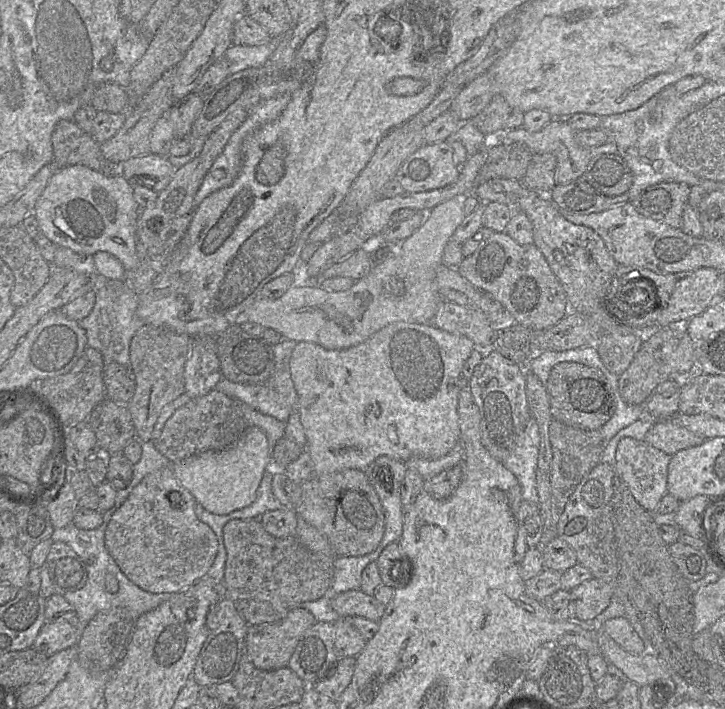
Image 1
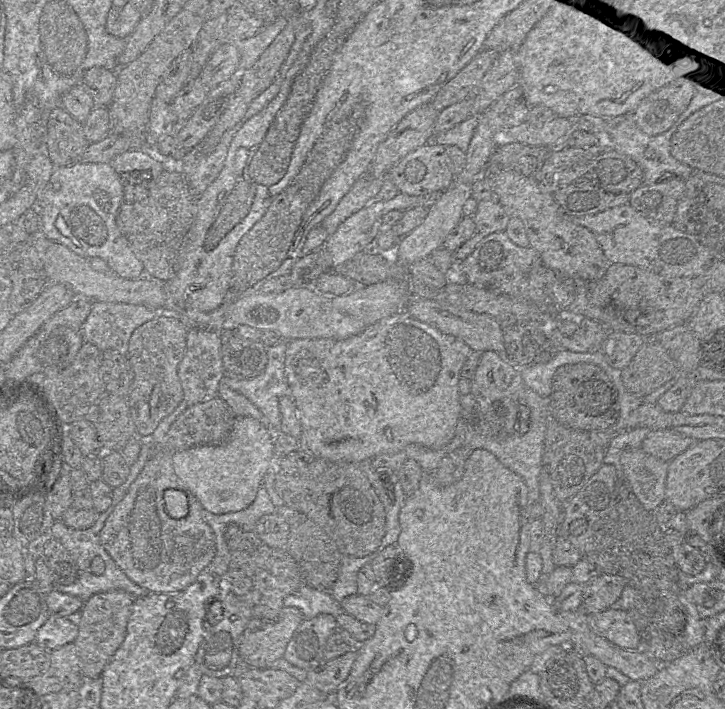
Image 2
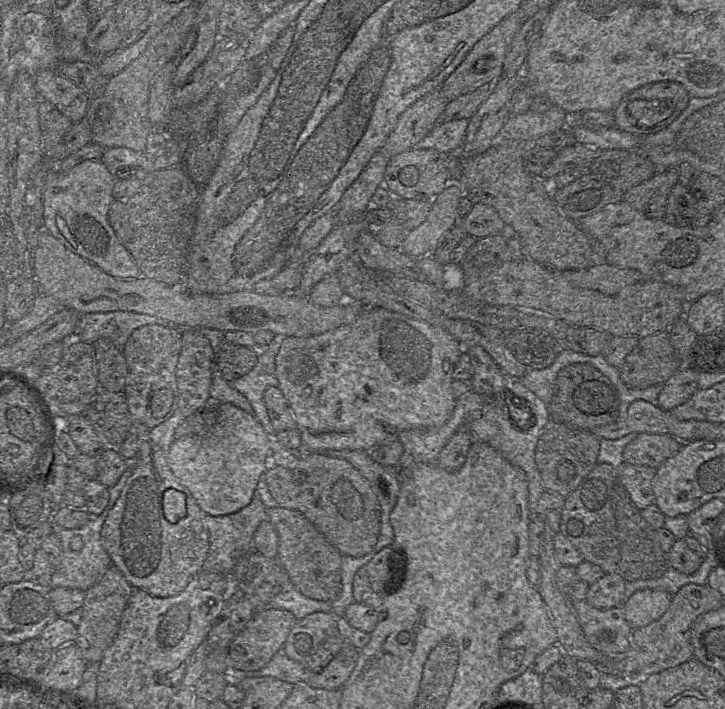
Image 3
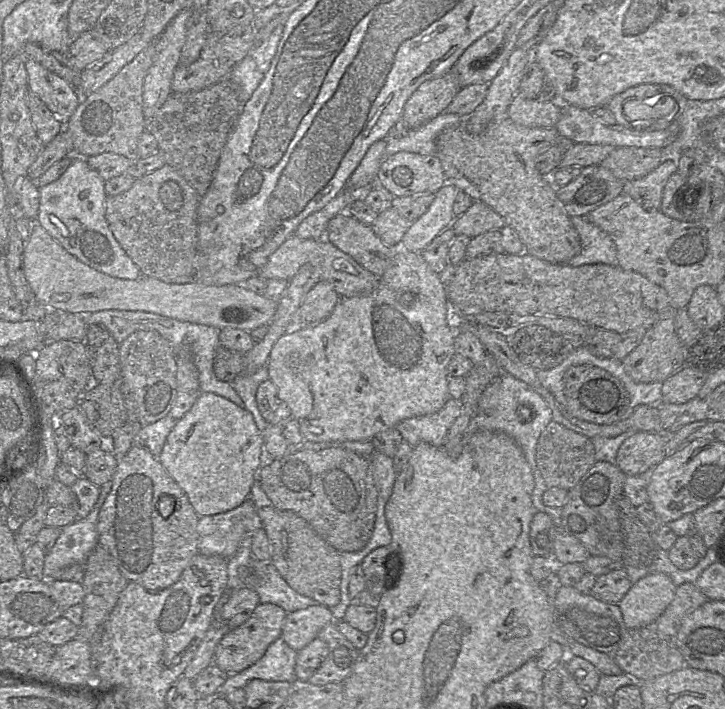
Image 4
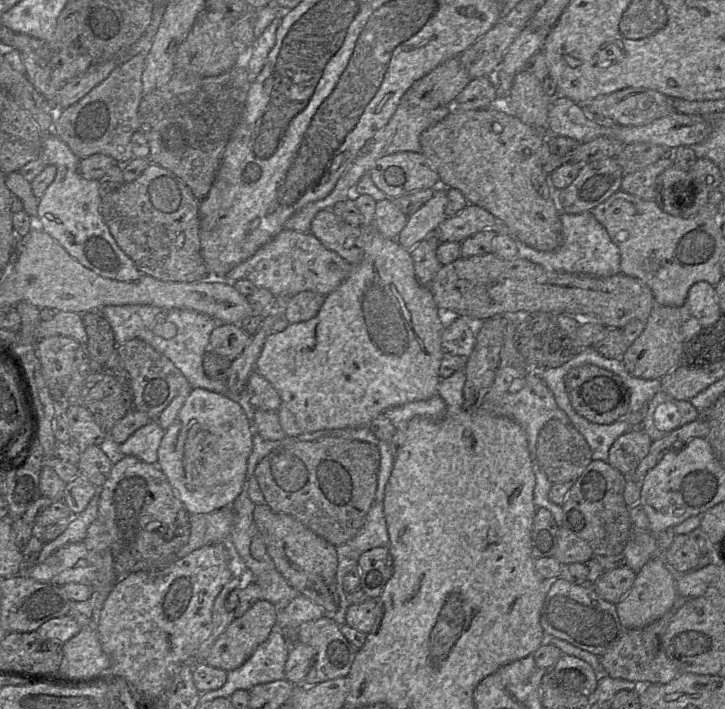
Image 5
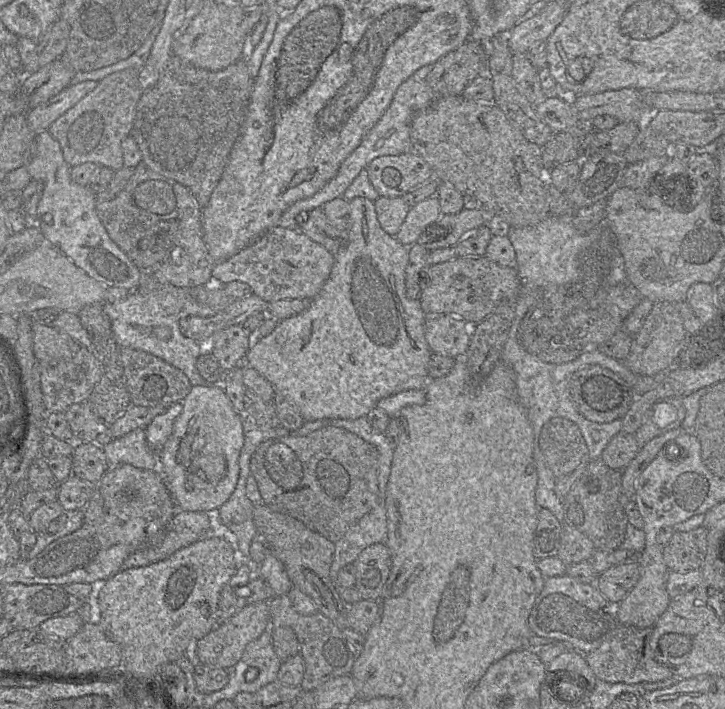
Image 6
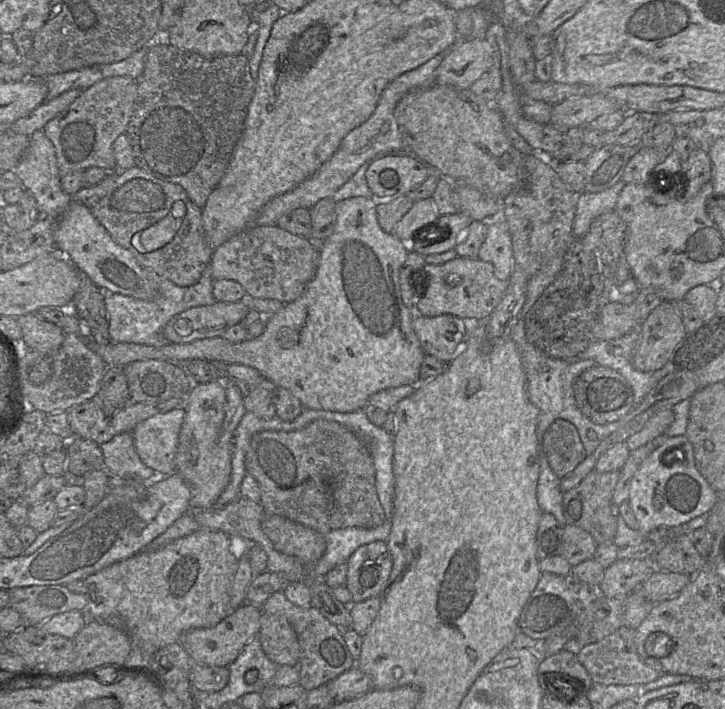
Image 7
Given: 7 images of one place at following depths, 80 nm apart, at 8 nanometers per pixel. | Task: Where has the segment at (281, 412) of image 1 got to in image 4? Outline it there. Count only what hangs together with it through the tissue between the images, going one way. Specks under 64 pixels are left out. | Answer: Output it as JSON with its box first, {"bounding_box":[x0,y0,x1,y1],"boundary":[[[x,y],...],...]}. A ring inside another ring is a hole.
{"bounding_box":[229,366,269,434],"boundary":[[[264,366],[251,375],[241,373],[232,382],[229,382],[243,401],[245,409],[253,416],[261,434],[269,424],[263,419],[258,410],[256,392],[258,386],[268,378],[267,368]]]}

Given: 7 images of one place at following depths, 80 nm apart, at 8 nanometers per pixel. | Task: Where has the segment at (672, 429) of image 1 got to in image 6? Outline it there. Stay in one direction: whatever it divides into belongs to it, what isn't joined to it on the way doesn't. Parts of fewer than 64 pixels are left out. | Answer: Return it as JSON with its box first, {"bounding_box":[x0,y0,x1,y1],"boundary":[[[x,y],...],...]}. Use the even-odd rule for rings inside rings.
{"bounding_box":[600,434,641,471],"boundary":[[[617,434],[604,448],[600,460],[609,468],[622,471],[635,458],[641,446],[635,434]]]}

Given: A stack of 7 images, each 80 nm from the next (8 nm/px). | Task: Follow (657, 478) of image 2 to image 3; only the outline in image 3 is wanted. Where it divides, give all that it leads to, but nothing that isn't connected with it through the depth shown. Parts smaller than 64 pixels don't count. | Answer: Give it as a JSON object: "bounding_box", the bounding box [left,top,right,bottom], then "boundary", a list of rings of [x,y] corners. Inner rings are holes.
{"bounding_box":[618,464,656,510],"boundary":[[[624,464],[618,471],[618,481],[628,491],[632,502],[639,510],[643,510],[655,502],[652,480],[656,468]]]}

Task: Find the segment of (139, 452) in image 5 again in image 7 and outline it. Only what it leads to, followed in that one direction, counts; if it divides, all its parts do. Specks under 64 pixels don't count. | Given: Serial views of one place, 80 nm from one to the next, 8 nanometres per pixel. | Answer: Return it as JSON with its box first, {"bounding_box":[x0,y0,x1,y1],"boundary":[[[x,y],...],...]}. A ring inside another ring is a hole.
{"bounding_box":[100,432,155,481],"boundary":[[[132,432],[117,434],[110,441],[101,444],[100,448],[103,467],[112,477],[146,481],[155,472],[141,461],[134,447]]]}

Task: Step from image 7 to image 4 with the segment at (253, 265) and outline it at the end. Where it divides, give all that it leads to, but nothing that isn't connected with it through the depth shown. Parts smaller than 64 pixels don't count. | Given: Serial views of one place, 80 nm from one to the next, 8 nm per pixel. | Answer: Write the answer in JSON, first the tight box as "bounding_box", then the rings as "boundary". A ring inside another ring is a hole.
{"bounding_box":[258,235,379,297],"boundary":[[[296,235],[289,237],[268,259],[258,272],[264,280],[284,279],[290,281],[304,264],[321,269],[321,281],[329,282],[341,297],[366,296],[378,285],[379,277],[358,264],[351,256],[343,253],[326,239],[301,239]]]}

